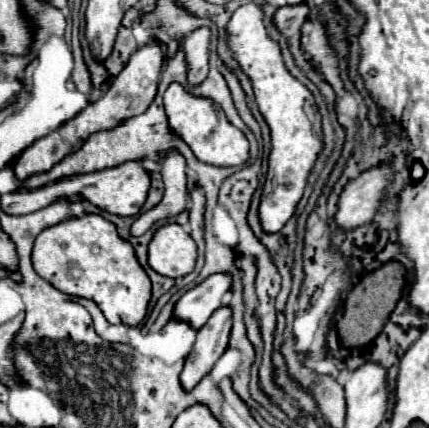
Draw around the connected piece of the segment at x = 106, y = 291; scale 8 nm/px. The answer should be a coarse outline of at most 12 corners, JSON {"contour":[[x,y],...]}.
{"contour":[[101,215],[43,229],[33,269],[113,325],[147,315],[151,281]]}

